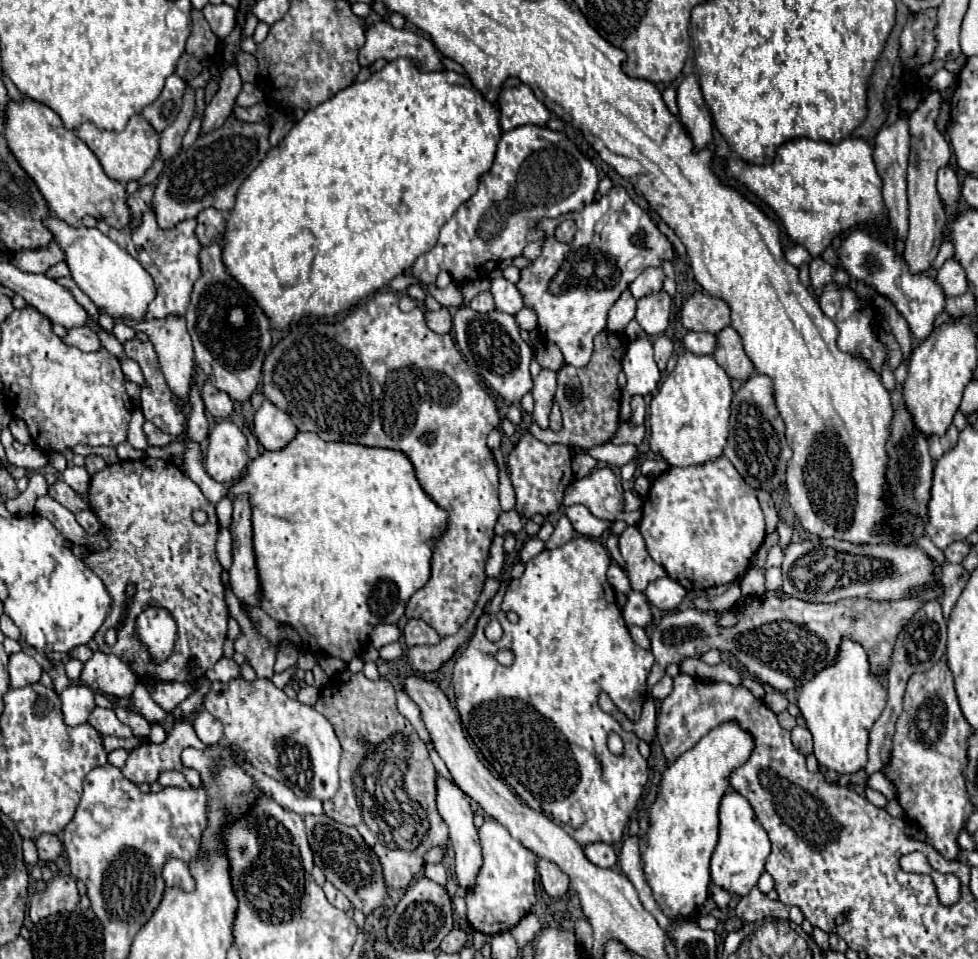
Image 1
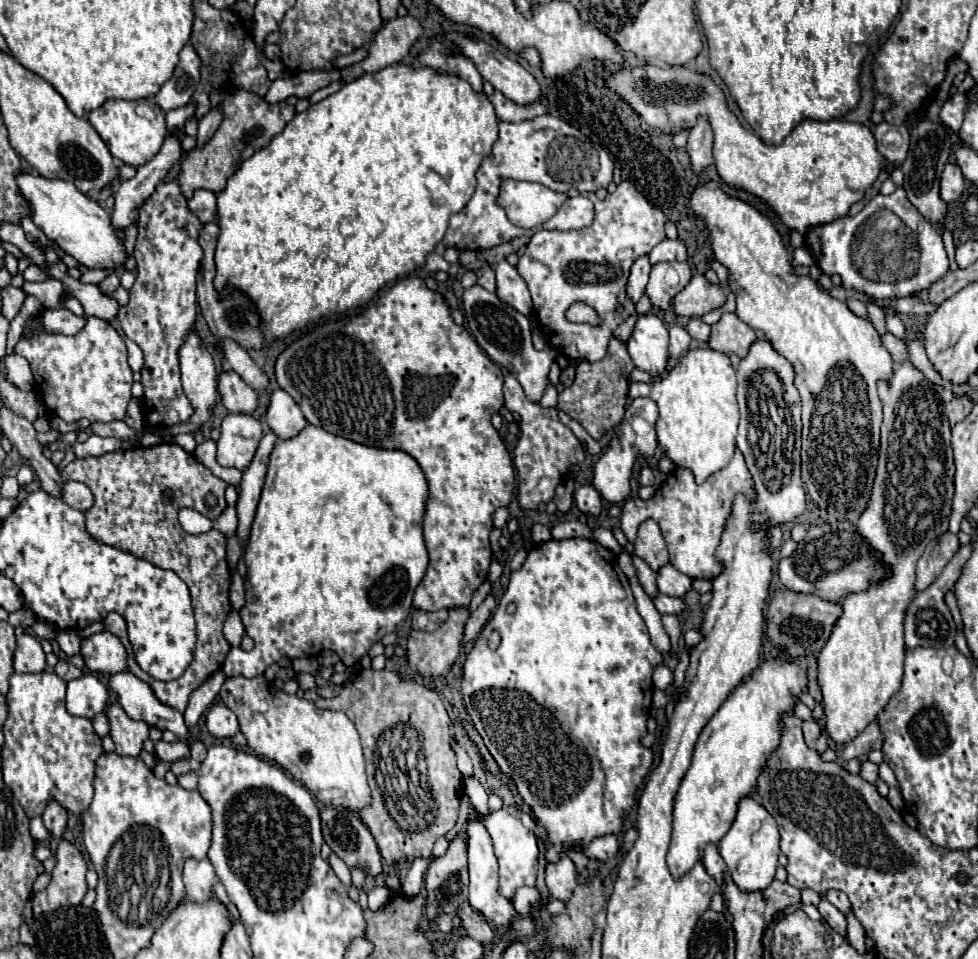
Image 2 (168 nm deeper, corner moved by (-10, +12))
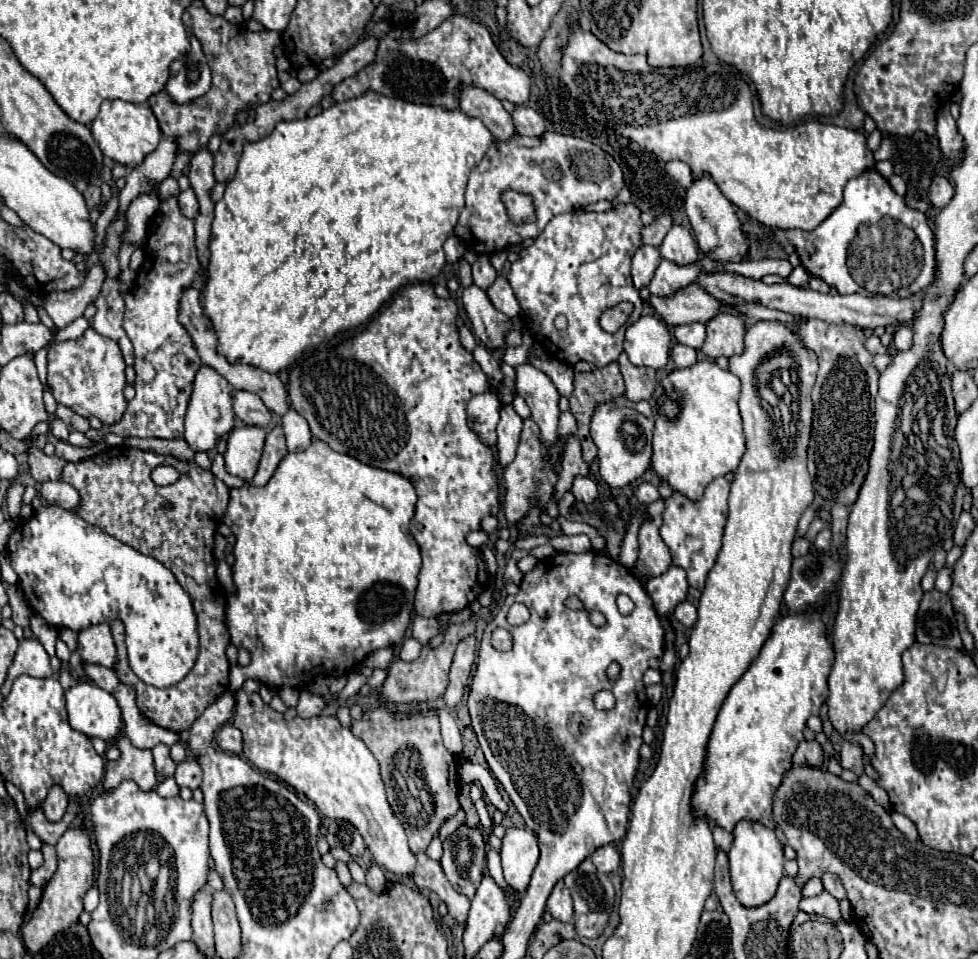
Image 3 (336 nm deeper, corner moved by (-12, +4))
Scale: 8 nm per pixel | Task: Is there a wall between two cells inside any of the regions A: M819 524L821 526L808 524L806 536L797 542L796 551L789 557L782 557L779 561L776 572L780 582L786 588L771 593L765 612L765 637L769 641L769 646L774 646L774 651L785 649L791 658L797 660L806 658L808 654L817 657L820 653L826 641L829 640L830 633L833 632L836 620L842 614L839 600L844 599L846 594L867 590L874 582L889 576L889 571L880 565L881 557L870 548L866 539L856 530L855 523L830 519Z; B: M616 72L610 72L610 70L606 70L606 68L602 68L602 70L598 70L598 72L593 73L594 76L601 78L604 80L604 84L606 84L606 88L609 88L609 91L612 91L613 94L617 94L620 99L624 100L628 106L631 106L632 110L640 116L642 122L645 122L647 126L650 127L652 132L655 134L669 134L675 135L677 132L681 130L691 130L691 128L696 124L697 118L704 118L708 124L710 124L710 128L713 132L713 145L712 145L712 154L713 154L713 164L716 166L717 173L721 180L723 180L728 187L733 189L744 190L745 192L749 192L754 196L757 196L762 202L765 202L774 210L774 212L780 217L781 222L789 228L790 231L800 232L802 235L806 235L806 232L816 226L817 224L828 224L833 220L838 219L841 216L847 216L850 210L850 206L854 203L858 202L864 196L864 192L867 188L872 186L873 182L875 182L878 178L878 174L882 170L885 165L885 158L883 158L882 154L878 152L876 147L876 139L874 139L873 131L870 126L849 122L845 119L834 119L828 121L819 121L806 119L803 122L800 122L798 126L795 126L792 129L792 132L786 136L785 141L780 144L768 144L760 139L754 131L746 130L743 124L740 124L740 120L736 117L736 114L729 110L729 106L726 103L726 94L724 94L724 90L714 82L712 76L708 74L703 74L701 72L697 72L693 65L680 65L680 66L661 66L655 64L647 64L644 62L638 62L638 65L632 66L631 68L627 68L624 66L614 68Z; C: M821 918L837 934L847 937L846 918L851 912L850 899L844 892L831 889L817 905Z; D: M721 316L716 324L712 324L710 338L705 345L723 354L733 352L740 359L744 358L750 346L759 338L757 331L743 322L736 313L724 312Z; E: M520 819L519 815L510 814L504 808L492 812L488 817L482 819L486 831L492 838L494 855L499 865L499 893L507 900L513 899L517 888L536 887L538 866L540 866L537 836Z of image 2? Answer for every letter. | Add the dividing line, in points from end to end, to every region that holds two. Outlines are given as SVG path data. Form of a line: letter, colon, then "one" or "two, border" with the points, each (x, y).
A: two, border (785, 589), (802, 593), (814, 593), (823, 599), (838, 603)
B: one
C: two, border (825, 896), (835, 906), (846, 915)
D: one
E: one

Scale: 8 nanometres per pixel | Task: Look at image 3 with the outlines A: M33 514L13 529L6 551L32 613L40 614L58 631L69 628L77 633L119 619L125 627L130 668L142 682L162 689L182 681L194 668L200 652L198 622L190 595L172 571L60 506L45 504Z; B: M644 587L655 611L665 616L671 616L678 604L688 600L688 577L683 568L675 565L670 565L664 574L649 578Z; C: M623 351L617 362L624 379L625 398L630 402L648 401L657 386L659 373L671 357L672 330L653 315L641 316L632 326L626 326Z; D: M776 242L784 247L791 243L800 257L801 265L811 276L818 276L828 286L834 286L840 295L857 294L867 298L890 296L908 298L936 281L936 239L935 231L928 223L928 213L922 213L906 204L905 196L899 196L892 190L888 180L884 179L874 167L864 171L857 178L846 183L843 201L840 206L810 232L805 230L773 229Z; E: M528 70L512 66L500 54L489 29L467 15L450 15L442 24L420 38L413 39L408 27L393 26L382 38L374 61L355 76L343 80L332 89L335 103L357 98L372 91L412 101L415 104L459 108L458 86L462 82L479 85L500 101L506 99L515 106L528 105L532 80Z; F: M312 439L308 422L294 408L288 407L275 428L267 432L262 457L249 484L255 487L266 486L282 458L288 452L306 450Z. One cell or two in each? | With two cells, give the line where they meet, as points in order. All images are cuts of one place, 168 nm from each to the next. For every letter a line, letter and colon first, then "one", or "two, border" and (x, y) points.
A: one
B: one
C: two, border (622, 351), (632, 364), (639, 367), (651, 367), (658, 373)
D: one
E: one
F: two, border (279, 423), (284, 437), (288, 451)

